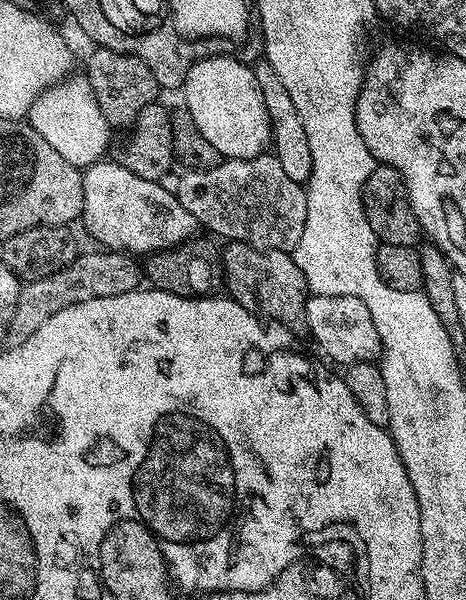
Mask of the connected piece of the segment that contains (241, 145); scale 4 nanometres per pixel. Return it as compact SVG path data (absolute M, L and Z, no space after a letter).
M211 55L208 59L199 59L192 64L182 84L184 91L183 106L190 113L194 125L198 125L198 133L218 149L224 159L253 159L265 154L272 141L272 126L266 113L266 101L262 101L260 86L256 80L255 70L249 64L233 59L230 55Z

